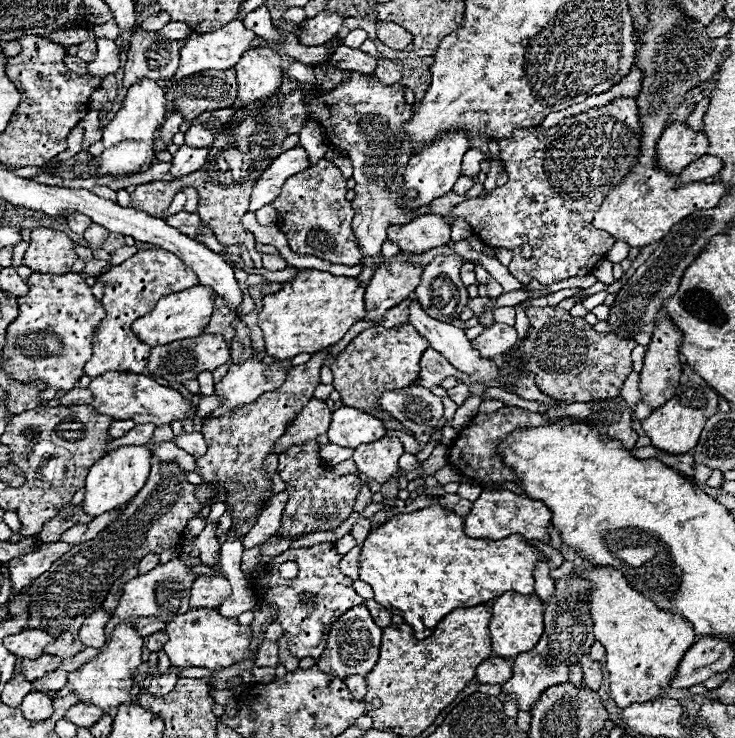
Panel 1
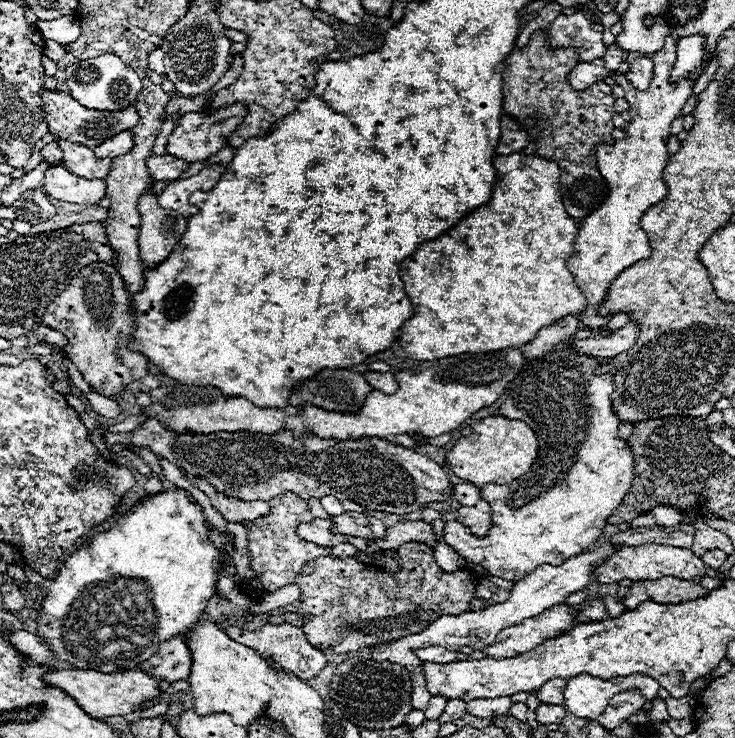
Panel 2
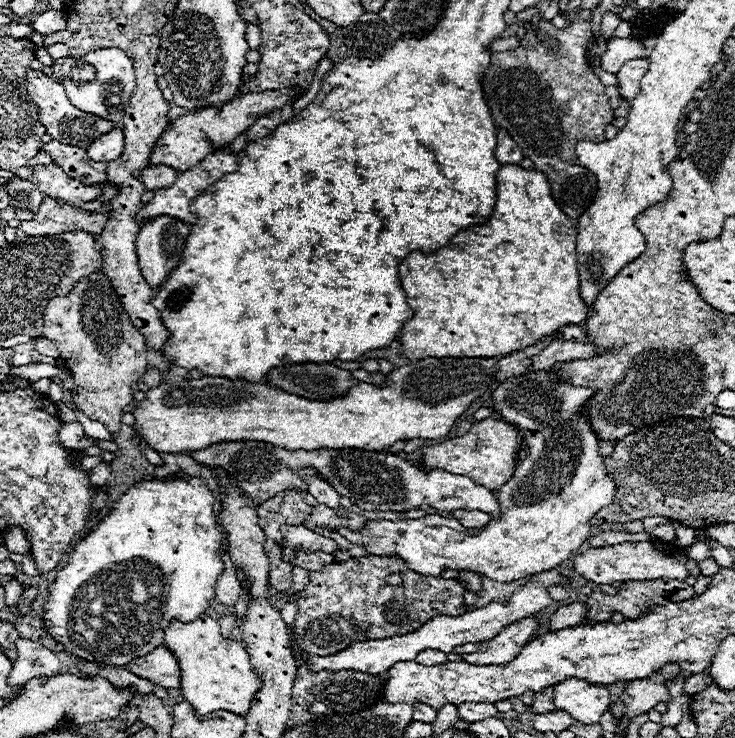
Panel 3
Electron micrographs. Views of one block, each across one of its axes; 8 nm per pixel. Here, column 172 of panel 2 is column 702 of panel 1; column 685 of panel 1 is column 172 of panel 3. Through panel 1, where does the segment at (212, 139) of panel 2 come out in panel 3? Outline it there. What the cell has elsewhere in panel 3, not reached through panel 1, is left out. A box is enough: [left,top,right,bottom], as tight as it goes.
[150,86,300,172]

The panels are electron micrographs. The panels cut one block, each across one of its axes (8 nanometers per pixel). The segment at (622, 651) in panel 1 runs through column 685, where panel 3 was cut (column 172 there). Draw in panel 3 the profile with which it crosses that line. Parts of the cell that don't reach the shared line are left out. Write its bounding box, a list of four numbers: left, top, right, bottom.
[164,614,260,716]

